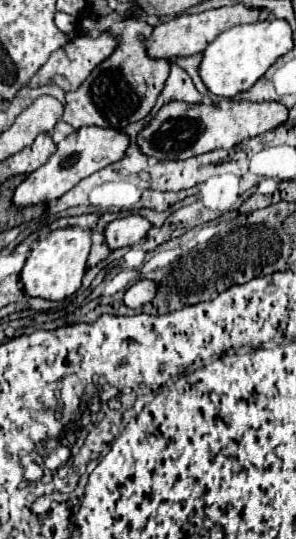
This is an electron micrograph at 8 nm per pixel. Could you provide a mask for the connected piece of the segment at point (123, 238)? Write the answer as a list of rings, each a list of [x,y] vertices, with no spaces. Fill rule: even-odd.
[[[133,213],[133,215],[111,221],[105,229],[105,239],[111,249],[137,245],[141,239],[145,239],[149,229],[151,229],[151,223],[145,217]]]

